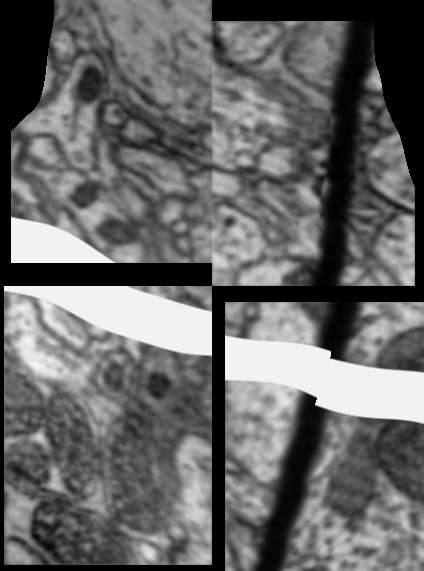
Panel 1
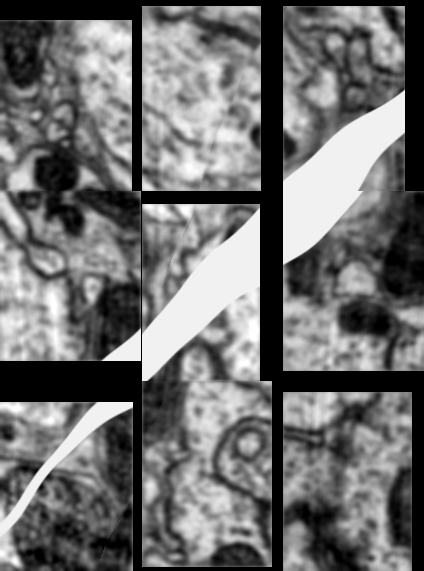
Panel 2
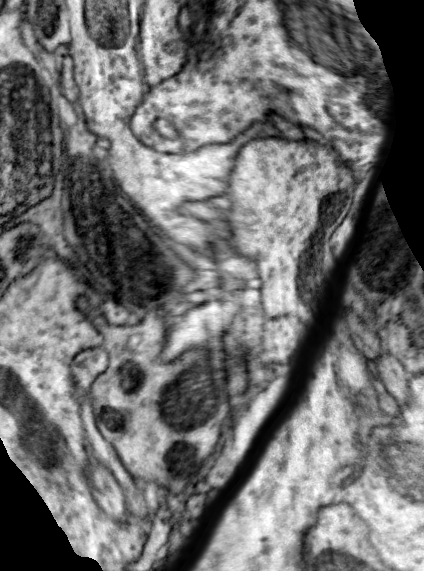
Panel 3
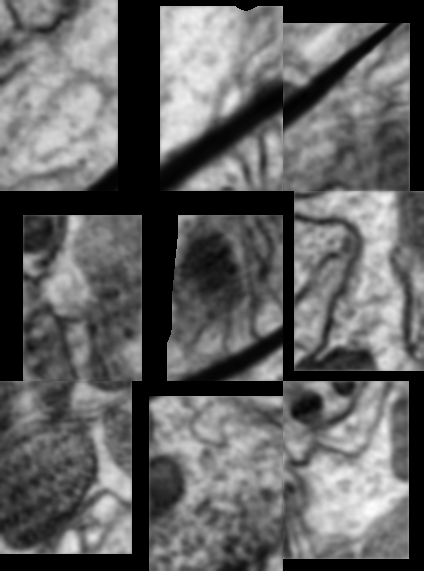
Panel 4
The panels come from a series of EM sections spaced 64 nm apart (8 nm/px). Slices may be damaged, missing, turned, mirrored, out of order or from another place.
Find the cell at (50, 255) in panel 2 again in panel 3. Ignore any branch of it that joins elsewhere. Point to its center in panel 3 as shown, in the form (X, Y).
(88, 364)

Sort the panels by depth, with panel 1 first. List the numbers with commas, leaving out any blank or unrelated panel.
1, 4, 3, 2

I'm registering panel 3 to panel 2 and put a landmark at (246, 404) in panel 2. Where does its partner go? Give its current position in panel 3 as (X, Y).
(199, 170)

